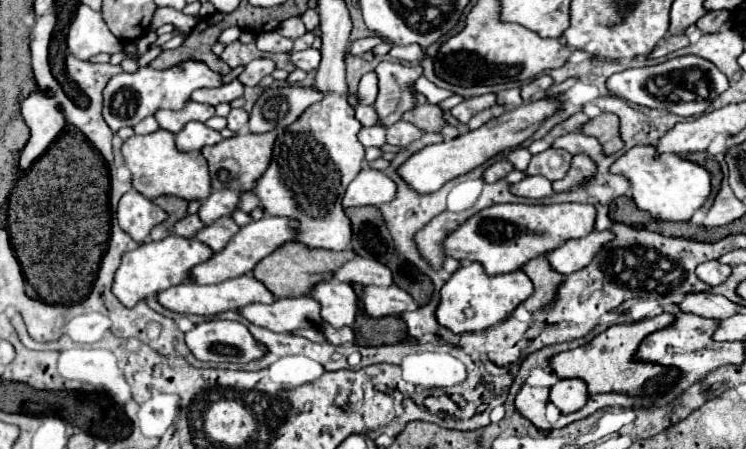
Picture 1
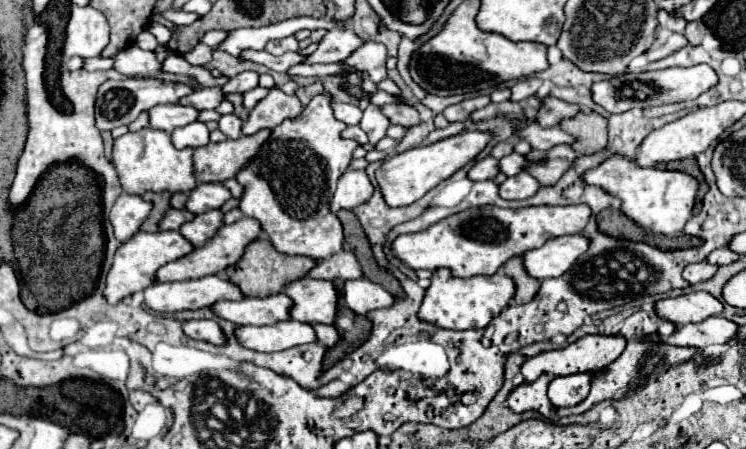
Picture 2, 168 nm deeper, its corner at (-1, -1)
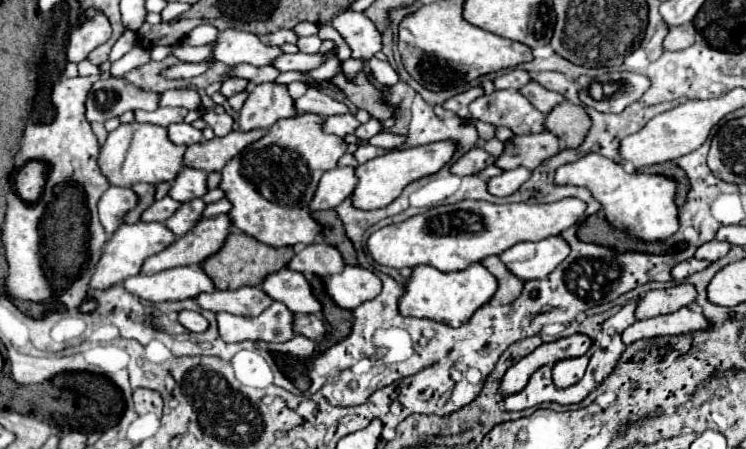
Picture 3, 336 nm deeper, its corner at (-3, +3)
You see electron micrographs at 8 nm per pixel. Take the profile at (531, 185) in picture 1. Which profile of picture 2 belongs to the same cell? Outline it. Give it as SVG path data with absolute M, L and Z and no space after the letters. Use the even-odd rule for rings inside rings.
M520 172L516 176L510 176L506 178L502 184L500 184L500 196L504 200L524 200L524 198L530 198L538 192L540 184L536 178L528 176L528 172Z

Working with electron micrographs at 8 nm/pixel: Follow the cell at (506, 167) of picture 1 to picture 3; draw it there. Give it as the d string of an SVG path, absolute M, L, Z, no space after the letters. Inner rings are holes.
M474 148L474 150L466 152L458 162L454 162L450 170L456 176L470 176L470 174L478 174L480 170L484 170L492 162L494 162L494 158L486 150Z

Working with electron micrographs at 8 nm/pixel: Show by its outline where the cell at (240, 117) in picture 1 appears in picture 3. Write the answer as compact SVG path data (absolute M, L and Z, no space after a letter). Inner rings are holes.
M208 112L208 114L204 114L202 118L210 124L210 128L214 130L216 136L226 136L228 132L232 132L232 124L234 124L234 120L232 120L232 116L226 114L226 112L224 112L224 114Z

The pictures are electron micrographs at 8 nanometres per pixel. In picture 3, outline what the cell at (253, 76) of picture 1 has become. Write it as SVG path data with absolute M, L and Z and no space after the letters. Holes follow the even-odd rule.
M234 76L234 78L228 78L228 80L222 84L220 92L222 92L226 98L230 98L230 96L234 96L234 94L246 90L246 84L248 84L248 80L244 80L244 78L236 78L236 76Z

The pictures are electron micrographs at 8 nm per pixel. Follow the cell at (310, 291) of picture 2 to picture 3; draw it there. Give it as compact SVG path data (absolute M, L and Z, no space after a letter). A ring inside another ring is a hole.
M282 268L262 282L262 290L276 302L286 304L294 314L322 314L322 304L316 300L310 282L304 274Z

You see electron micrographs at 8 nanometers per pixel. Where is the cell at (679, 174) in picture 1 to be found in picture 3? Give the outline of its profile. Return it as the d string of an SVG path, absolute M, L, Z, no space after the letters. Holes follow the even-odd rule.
M586 154L576 162L560 166L556 170L554 182L586 186L594 194L594 198L602 204L606 220L610 224L616 224L624 230L632 226L634 228L632 234L646 242L668 240L678 232L678 206L676 206L678 182L674 178L662 174L642 174L642 172L628 174L622 168L622 164L614 160L606 160L606 156Z

